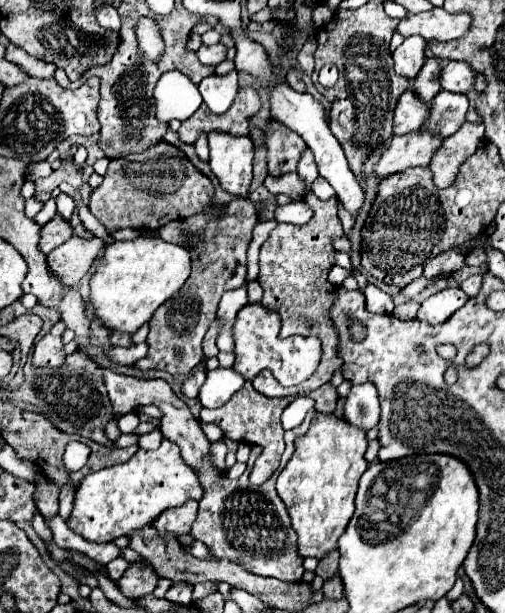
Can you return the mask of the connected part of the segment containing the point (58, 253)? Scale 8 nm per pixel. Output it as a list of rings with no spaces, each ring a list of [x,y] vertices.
[[[71,236],[71,240],[57,246],[47,256],[47,266],[51,268],[51,272],[55,272],[55,276],[59,276],[59,280],[63,280],[63,284],[71,288],[87,274],[89,266],[93,264],[95,256],[103,246],[105,244],[101,238],[83,240],[83,238]]]

